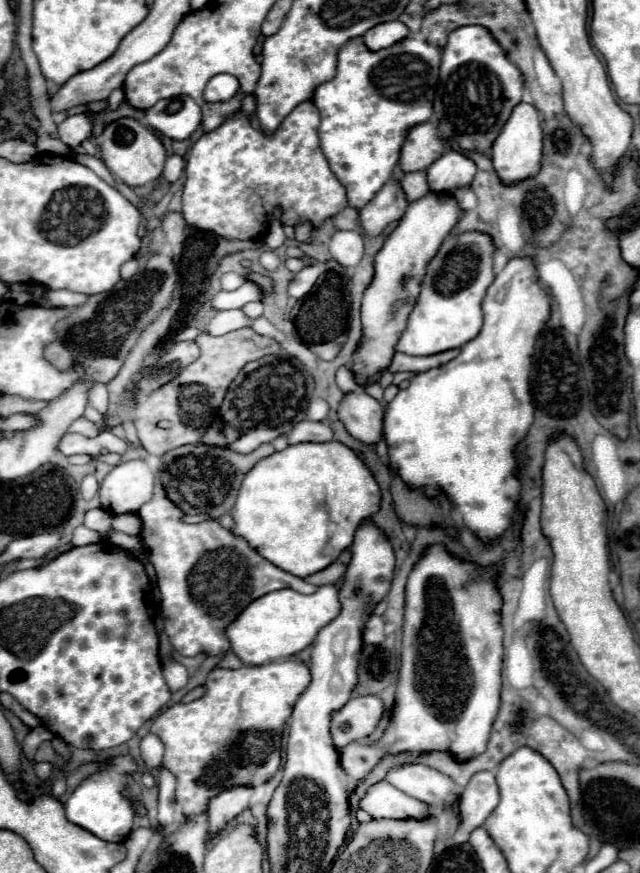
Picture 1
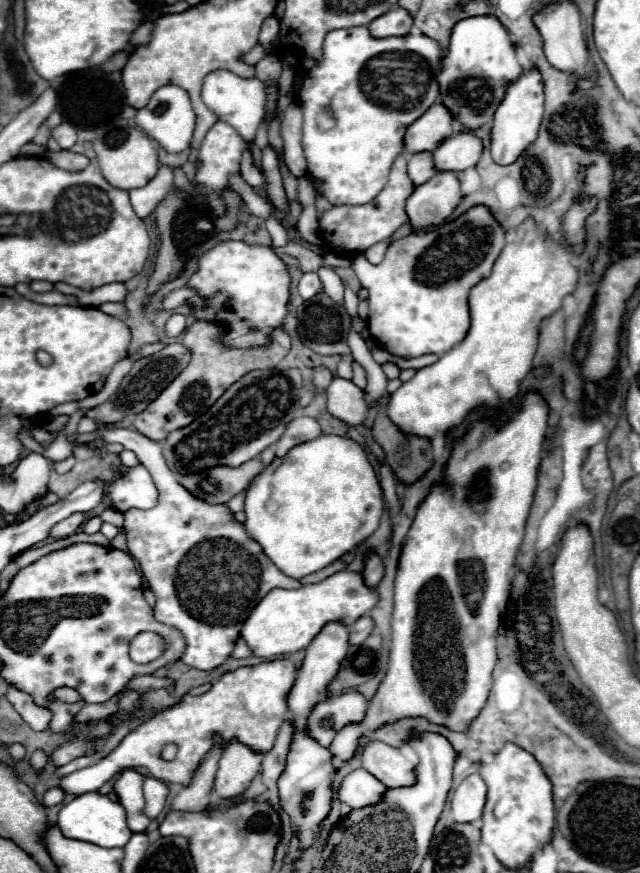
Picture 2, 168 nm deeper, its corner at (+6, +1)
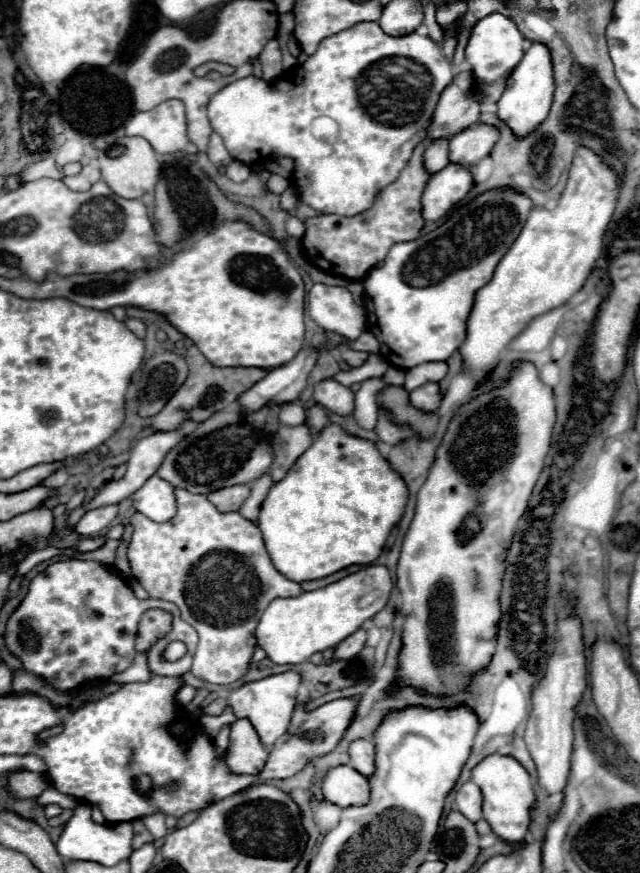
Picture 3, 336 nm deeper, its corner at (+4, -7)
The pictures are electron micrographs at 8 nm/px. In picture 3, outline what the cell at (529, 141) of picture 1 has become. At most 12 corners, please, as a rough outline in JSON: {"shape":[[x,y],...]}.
{"shape":[[533,42],[497,116],[523,138],[553,102],[551,50]]}

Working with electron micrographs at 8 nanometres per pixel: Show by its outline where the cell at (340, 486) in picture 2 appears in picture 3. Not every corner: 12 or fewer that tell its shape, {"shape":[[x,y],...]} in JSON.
{"shape":[[329,424],[259,528],[293,582],[375,562],[409,490]]}

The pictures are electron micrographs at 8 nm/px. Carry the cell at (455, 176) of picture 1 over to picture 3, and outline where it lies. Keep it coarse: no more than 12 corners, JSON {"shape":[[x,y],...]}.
{"shape":[[477,122],[451,138],[449,160],[473,166],[499,130]]}

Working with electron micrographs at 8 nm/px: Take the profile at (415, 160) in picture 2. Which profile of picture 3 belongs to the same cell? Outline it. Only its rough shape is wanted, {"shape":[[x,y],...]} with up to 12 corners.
{"shape":[[449,138],[431,140],[425,168],[435,174],[449,164]]}

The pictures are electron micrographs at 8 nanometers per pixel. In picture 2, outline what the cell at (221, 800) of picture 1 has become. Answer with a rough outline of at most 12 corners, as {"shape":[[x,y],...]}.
{"shape":[[231,742],[219,760],[215,792],[239,798],[263,754]]}

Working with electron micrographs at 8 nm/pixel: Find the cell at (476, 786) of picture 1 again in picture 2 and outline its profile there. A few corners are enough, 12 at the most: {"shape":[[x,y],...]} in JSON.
{"shape":[[481,774],[467,776],[451,800],[455,822],[477,822],[487,786]]}

